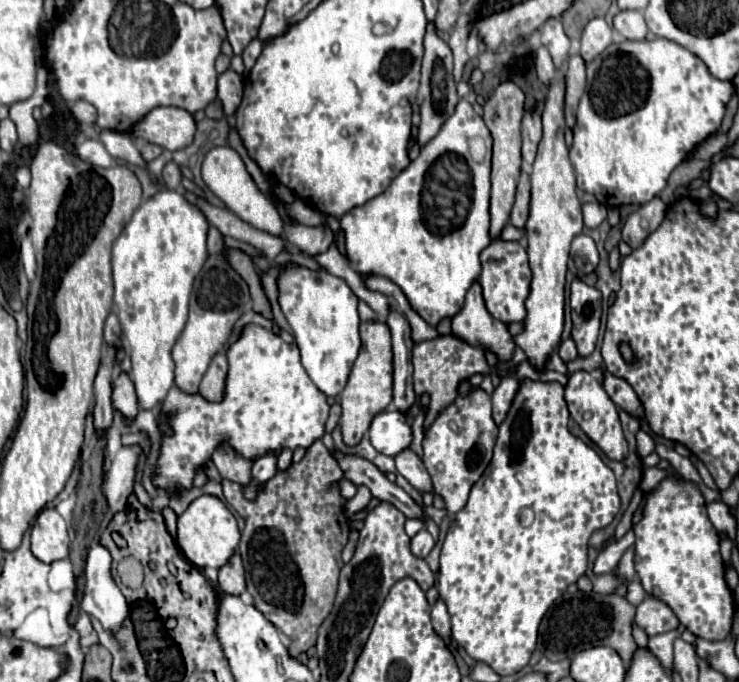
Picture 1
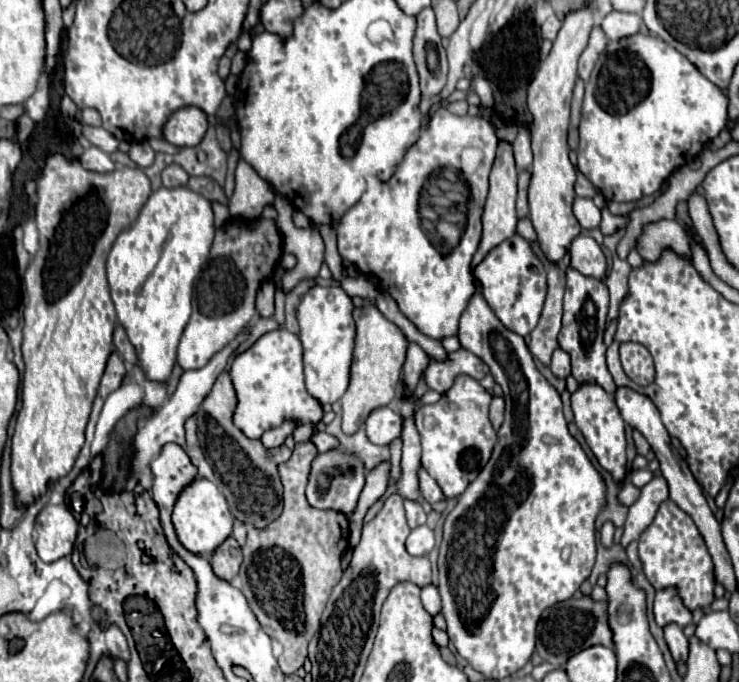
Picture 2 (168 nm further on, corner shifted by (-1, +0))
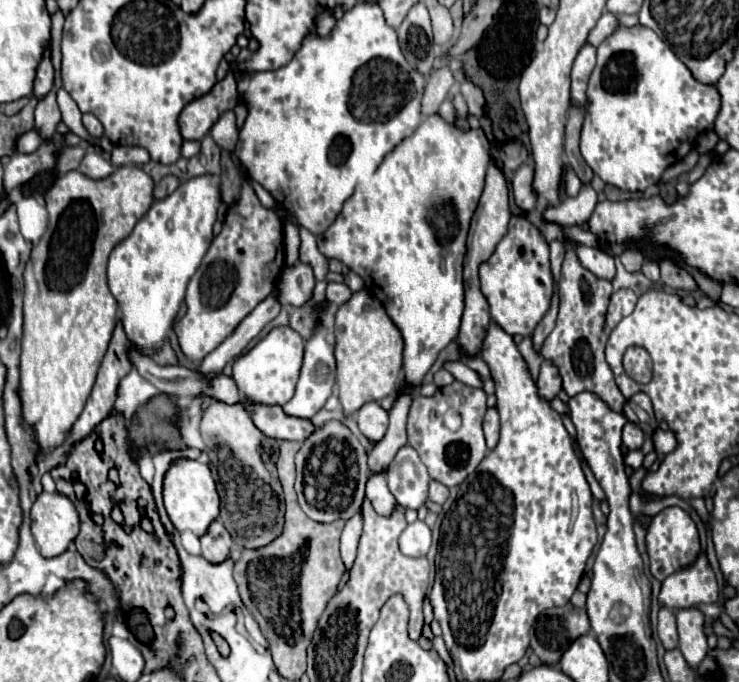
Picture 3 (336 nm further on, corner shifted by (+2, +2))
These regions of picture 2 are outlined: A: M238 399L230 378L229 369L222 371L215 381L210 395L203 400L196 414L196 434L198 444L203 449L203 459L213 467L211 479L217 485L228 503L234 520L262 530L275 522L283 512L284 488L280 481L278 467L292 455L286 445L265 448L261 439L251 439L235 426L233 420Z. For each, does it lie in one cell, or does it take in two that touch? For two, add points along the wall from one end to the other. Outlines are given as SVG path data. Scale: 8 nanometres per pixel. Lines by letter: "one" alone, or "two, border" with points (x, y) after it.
A: one

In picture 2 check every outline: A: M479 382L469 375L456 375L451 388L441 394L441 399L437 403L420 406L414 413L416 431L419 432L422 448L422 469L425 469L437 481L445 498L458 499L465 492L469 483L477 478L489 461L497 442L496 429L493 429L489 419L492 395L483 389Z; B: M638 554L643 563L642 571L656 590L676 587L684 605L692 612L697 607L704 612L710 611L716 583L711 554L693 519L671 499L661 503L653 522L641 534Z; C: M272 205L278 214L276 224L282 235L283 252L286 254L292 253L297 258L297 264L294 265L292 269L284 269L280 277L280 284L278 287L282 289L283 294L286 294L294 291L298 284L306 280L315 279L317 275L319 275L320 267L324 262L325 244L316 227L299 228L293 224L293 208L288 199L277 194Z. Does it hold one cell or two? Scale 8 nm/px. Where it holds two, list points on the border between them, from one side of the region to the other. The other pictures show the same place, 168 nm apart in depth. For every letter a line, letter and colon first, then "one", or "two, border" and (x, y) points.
A: one
B: one
C: one

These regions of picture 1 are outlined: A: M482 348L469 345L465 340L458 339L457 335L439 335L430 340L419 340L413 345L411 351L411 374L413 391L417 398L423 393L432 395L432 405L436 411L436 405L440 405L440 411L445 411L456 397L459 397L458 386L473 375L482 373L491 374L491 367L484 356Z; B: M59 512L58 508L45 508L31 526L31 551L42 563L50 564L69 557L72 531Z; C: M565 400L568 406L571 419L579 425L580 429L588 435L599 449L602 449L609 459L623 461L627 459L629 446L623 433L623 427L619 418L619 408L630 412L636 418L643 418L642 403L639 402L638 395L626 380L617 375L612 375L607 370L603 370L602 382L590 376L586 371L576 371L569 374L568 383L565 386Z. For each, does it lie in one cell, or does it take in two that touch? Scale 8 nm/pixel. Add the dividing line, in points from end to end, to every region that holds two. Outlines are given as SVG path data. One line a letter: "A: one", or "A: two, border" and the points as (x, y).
A: one
B: one
C: two, border (602, 382), (601, 384), (605, 392), (618, 408)

